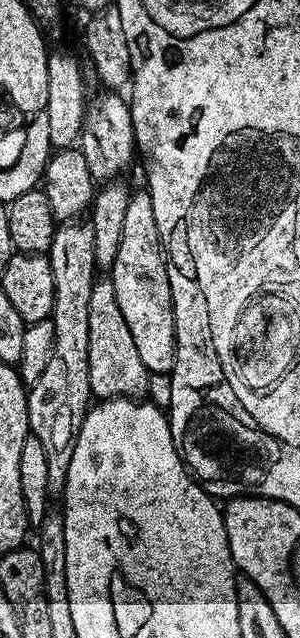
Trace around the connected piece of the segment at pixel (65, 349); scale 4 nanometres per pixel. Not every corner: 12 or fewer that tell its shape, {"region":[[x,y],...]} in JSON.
{"region":[[62,222],[49,250],[54,345],[26,393],[30,435],[63,495],[92,404],[93,226]]}

